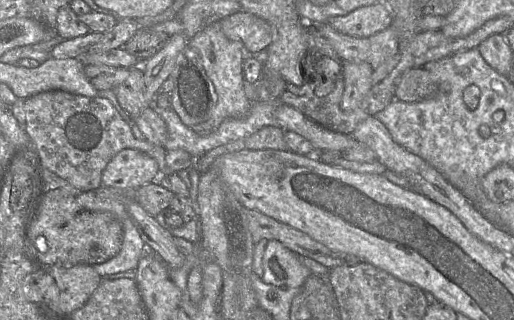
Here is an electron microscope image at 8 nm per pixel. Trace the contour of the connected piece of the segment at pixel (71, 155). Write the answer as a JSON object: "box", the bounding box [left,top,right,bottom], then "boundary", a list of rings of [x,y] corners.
{"box":[23,90,173,192],"boundary":[[[50,90],[24,99],[23,107],[25,131],[44,168],[81,192],[101,187],[103,170],[118,152],[126,148],[140,150],[156,160],[161,175],[173,174],[166,168],[165,148],[146,139],[136,139],[130,126],[106,98]]]}

